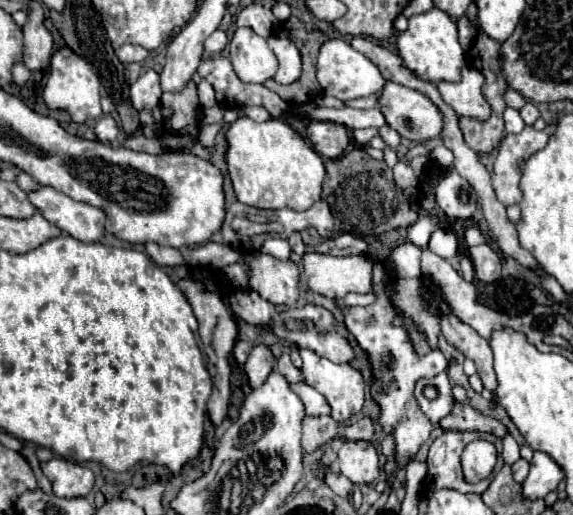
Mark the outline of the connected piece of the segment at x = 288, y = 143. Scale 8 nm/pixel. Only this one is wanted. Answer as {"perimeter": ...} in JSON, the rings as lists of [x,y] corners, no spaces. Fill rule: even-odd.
{"perimeter":[[[239,117],[225,131],[225,139],[225,161],[237,201],[259,209],[289,207],[305,211],[321,197],[325,177],[323,159],[281,119],[255,123],[249,117]]]}

